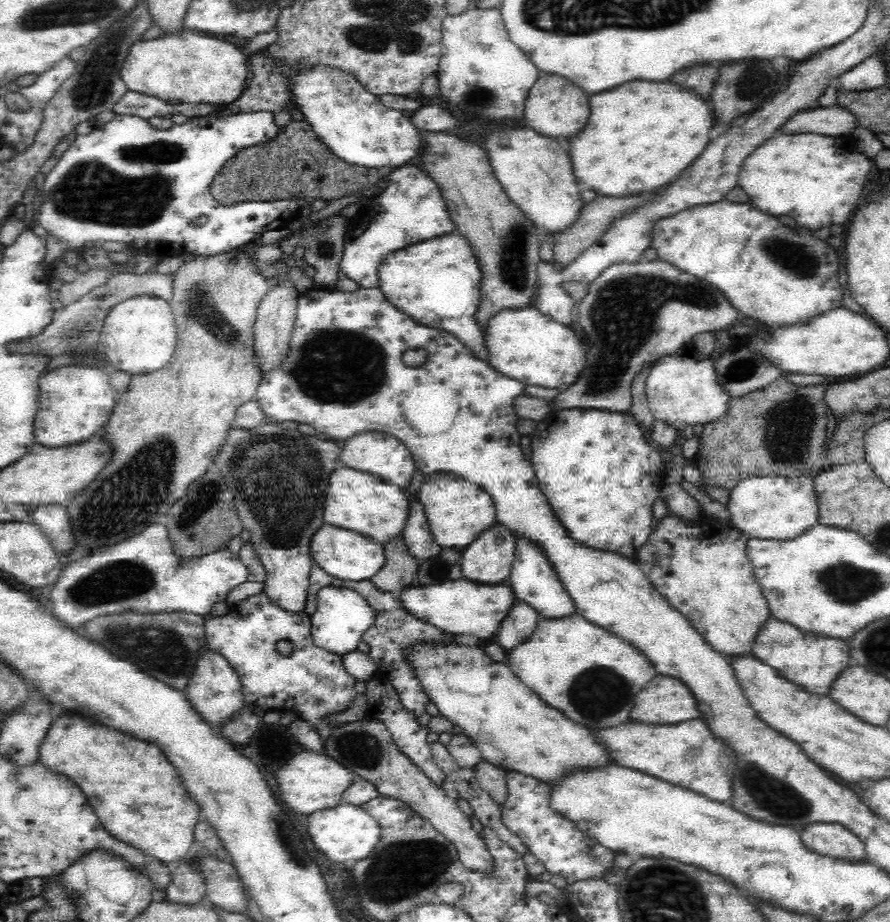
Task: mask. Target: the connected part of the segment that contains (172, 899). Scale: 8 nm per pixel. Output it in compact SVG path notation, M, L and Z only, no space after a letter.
M186 863L171 871L170 885L165 891L168 903L192 906L206 901L206 888L202 883L202 877L196 875L196 871L192 871Z

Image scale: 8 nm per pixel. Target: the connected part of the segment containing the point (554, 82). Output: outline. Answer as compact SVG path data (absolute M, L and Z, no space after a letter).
M539 71L538 78L530 86L524 100L523 116L524 122L530 128L537 130L540 134L550 134L556 138L568 138L570 134L578 132L590 116L588 108L588 96L582 92L579 86L574 86L569 78L560 74Z

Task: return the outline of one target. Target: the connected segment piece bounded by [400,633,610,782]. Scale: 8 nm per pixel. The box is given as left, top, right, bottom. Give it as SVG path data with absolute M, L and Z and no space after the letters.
M445 633L442 640L426 642L414 640L408 646L400 648L402 661L414 672L422 691L429 702L436 705L438 713L454 726L462 728L462 738L470 740L482 754L485 762L501 767L504 771L518 771L531 775L540 781L556 779L563 771L577 767L602 767L610 762L605 749L581 724L562 716L558 710L552 710L522 680L510 672L511 668L502 662L492 660L485 650L478 647L472 639L464 639Z

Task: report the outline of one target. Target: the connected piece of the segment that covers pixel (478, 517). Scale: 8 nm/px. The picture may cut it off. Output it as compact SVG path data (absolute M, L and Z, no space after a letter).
M444 476L434 482L424 483L419 490L419 499L426 510L428 529L434 536L434 542L442 548L465 548L478 539L481 532L496 524L492 499L476 483Z

